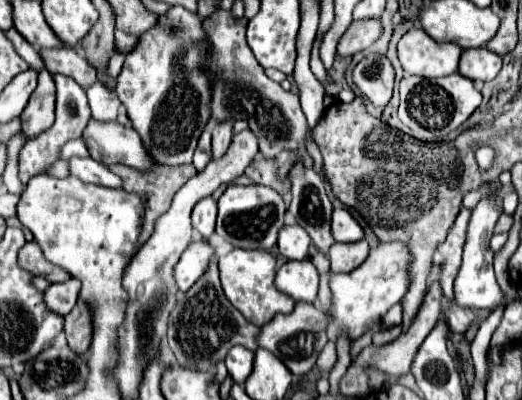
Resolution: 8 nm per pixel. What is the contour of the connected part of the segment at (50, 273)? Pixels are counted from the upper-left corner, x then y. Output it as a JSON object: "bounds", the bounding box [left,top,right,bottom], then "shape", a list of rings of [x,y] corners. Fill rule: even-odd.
{"bounds":[18,241,70,283],"shape":[[[30,241],[30,243],[26,243],[26,245],[20,249],[20,253],[18,253],[18,263],[20,263],[26,271],[30,271],[32,275],[46,277],[46,279],[50,279],[50,281],[54,281],[54,283],[70,279],[70,275],[66,275],[66,271],[62,271],[60,267],[54,267],[50,261],[46,261],[46,257],[42,255],[42,249],[38,247],[36,241]]]}

